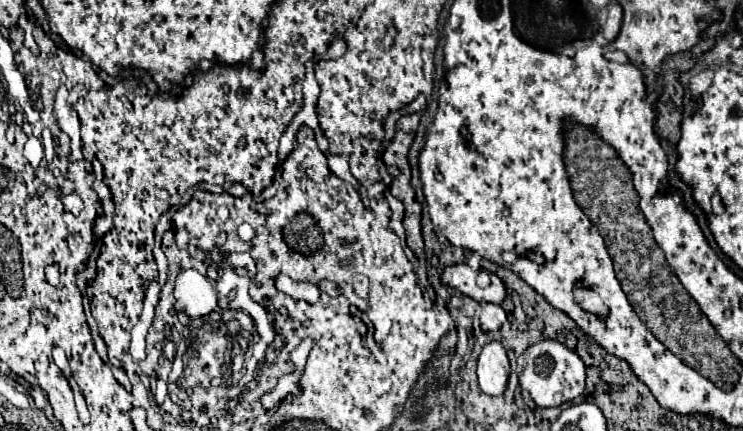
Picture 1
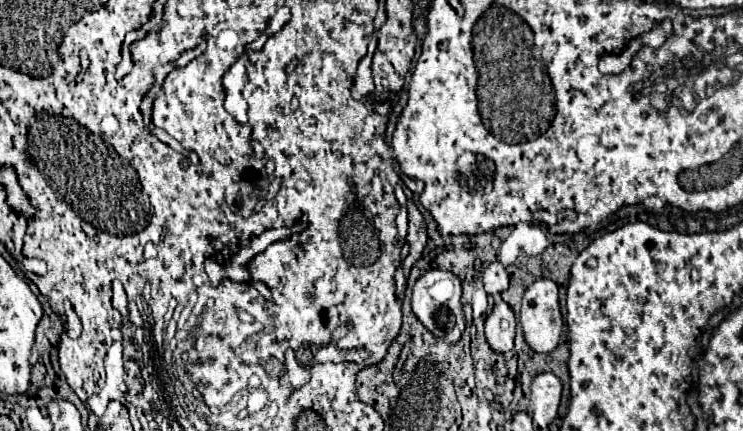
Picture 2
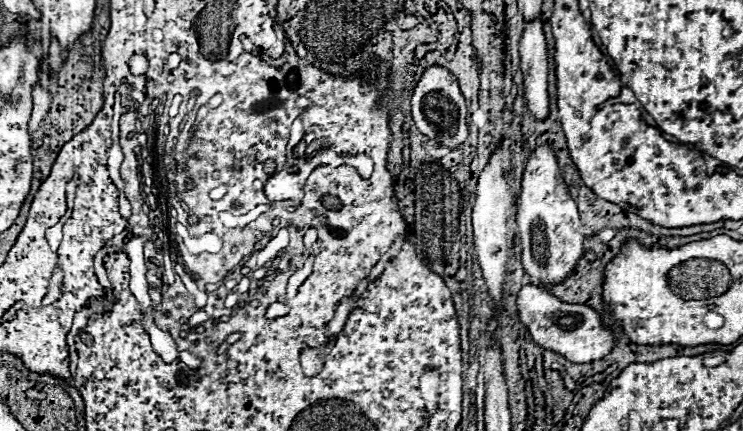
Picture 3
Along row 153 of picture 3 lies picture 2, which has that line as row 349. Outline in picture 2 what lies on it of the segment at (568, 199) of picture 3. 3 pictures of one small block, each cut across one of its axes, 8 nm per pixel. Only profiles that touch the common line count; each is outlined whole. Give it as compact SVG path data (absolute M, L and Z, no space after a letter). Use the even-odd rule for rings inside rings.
M548 278L530 284L522 298L520 324L524 338L534 352L548 354L560 342L562 314L558 306L558 286Z

